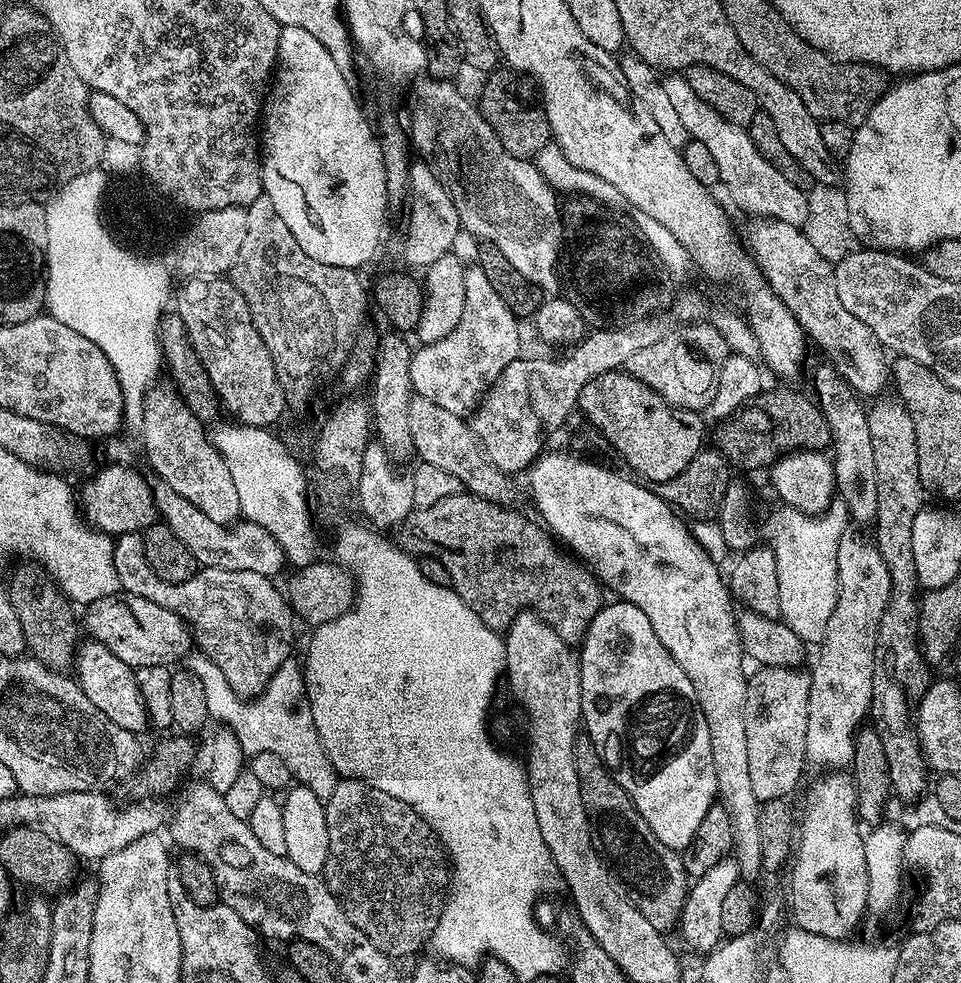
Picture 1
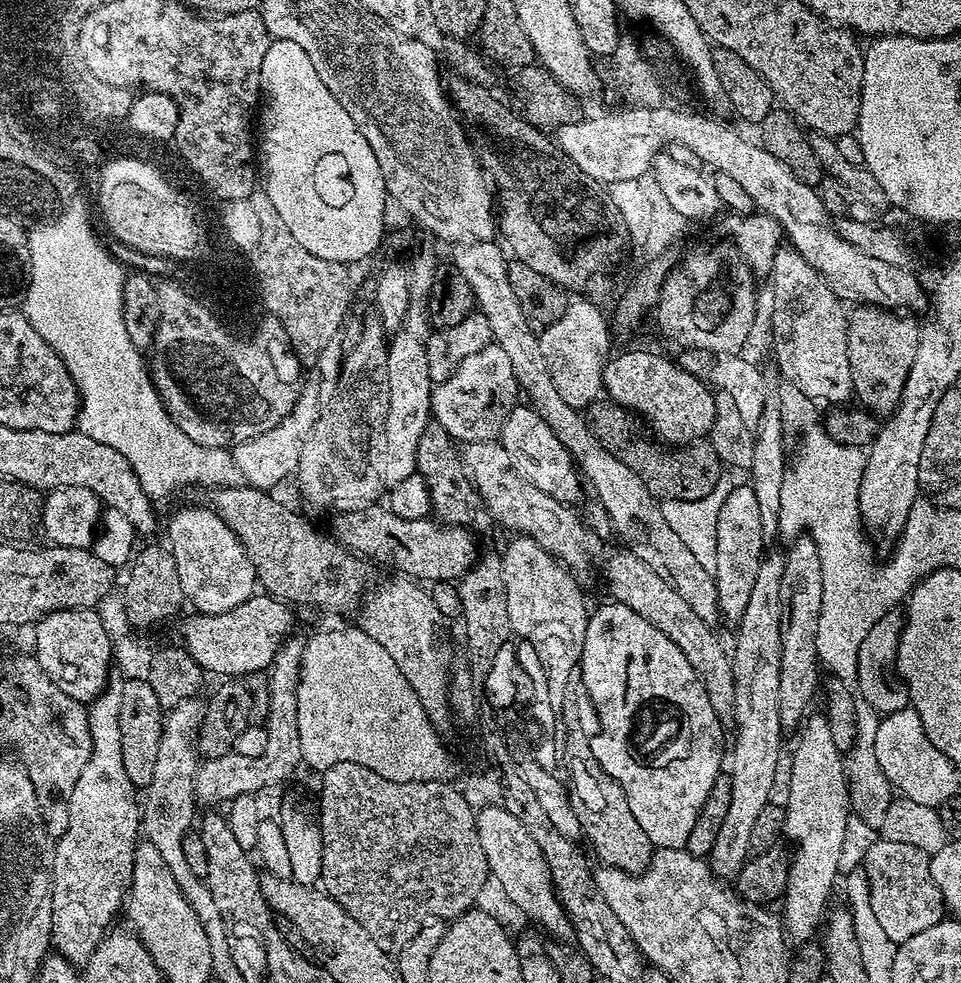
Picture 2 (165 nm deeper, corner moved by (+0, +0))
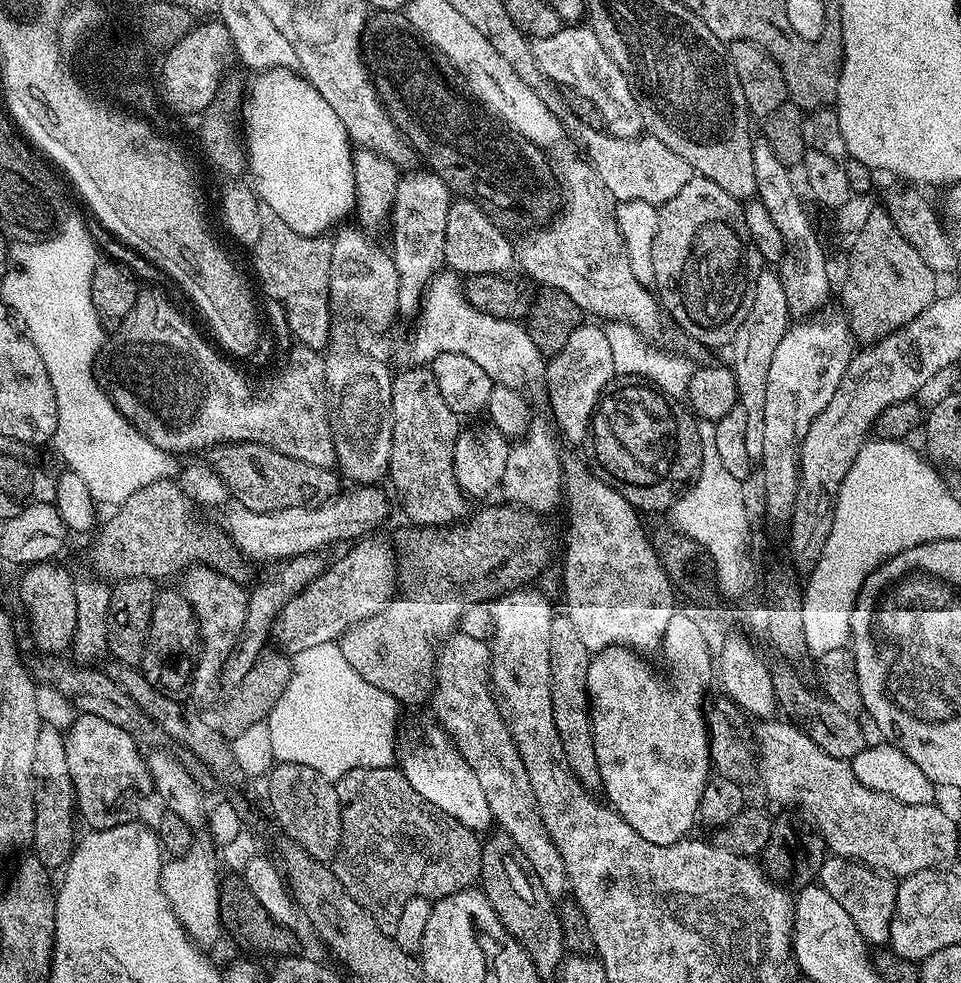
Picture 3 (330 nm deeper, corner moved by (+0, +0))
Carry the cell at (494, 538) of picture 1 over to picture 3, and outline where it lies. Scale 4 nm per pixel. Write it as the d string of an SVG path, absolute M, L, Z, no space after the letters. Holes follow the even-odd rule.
M254 442L218 444L207 453L207 456L207 463L220 476L231 499L239 507L251 512L310 508L317 504L326 504L336 499L342 492L341 477L332 468L310 466L310 462L302 462L298 458L278 454L278 450L265 444Z

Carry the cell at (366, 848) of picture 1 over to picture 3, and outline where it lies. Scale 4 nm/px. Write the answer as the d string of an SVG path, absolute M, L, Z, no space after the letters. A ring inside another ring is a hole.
M399 767L355 768L335 781L335 786L342 805L342 834L340 835L340 846L330 864L332 873L338 878L338 882L342 882L342 886L346 886L350 898L354 898L354 902L361 904L370 914L370 918L374 918L374 922L378 922L378 926L384 932L395 933L398 918L402 918L402 906L406 906L406 902L410 902L410 898L421 896L435 902L450 894L458 894L462 890L473 887L479 881L481 837L466 826L462 826L462 822L458 822L442 810L438 810L438 806L426 802L426 798L422 798L422 794L418 794L418 790L414 790L414 786L410 786L410 782L406 782L406 778Z

